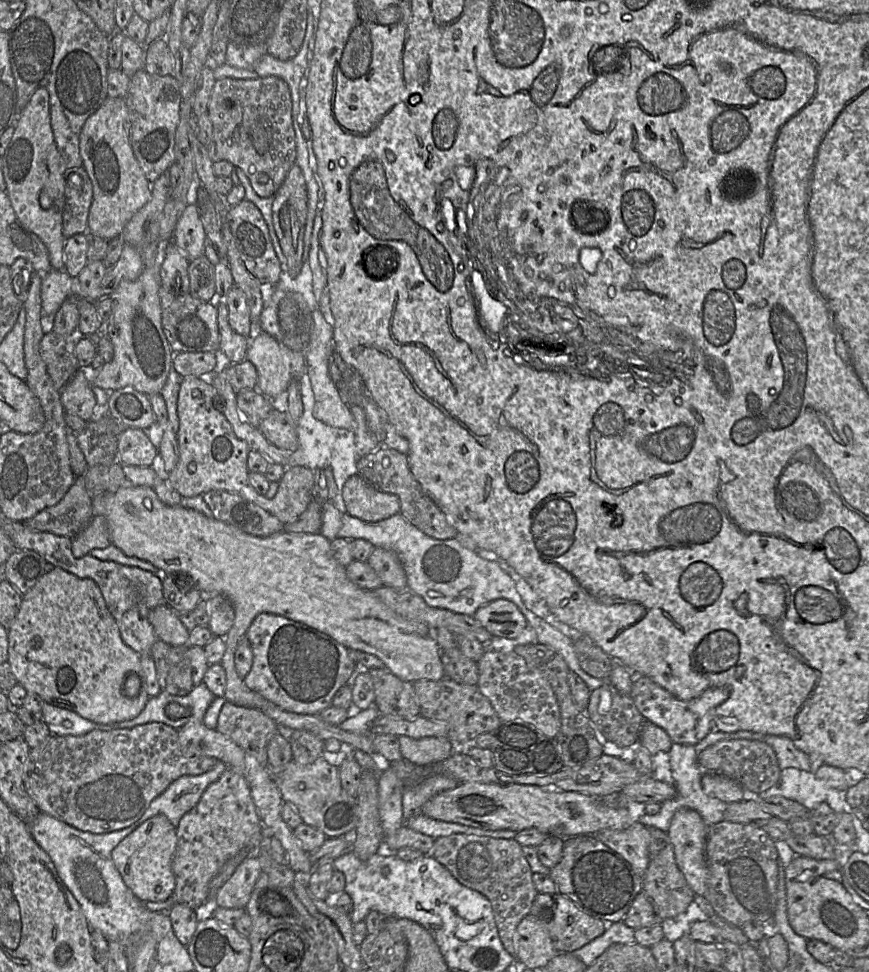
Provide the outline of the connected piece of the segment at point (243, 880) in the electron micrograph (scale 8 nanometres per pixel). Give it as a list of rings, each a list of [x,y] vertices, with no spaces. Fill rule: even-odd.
[[[258,856],[246,858],[218,890],[214,897],[214,906],[228,909],[245,908],[261,872]]]

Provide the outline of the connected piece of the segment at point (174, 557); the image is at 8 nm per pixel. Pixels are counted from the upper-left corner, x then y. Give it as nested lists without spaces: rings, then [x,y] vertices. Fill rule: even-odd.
[[[148,486],[119,488],[115,492],[96,494],[92,497],[92,509],[93,516],[102,515],[106,517],[108,521],[111,542],[113,545],[121,549],[125,555],[150,562],[152,565],[162,570],[166,575],[187,575],[193,580],[194,587],[199,589],[203,593],[203,595],[220,594],[225,596],[232,603],[235,613],[234,623],[224,637],[226,643],[226,650],[220,663],[221,666],[224,668],[226,674],[226,689],[224,694],[224,699],[226,701],[229,701],[238,706],[257,709],[261,709],[263,706],[266,705],[266,703],[271,703],[259,693],[250,690],[246,686],[243,678],[241,678],[236,671],[234,658],[235,650],[239,640],[243,636],[245,636],[253,619],[258,614],[264,612],[280,615],[293,621],[305,624],[330,636],[335,641],[345,646],[347,649],[355,649],[375,655],[383,661],[388,670],[390,670],[396,677],[403,681],[413,683],[418,680],[441,680],[445,678],[443,664],[441,662],[441,650],[438,646],[436,639],[437,630],[431,630],[426,624],[409,620],[400,616],[392,609],[390,609],[387,605],[385,605],[373,593],[373,591],[361,588],[355,583],[353,583],[346,574],[346,568],[340,563],[338,563],[334,558],[330,547],[330,540],[321,535],[320,533],[287,532],[283,530],[267,537],[254,536],[252,534],[248,534],[242,531],[236,526],[219,521],[214,517],[209,518],[196,510],[184,508],[181,505],[168,506],[160,501],[154,490],[154,487]]]

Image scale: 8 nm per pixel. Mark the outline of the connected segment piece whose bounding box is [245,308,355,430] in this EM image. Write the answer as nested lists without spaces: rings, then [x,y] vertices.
[[[317,308],[312,312],[313,316],[313,324],[312,324],[312,332],[310,335],[309,344],[304,351],[294,351],[285,346],[283,343],[277,341],[271,335],[260,331],[255,325],[255,332],[252,337],[249,338],[249,344],[246,353],[246,360],[249,360],[256,368],[258,374],[257,384],[255,386],[255,391],[258,393],[264,394],[266,397],[275,397],[278,394],[286,391],[292,381],[298,381],[304,373],[308,373],[311,387],[314,394],[314,408],[313,408],[313,416],[325,423],[326,425],[354,430],[355,428],[355,420],[353,415],[351,414],[350,407],[344,402],[341,393],[333,382],[330,374],[329,374],[329,358],[331,353],[334,350],[334,334],[333,327],[331,325],[331,320],[329,319],[327,313],[324,313],[321,309]]]

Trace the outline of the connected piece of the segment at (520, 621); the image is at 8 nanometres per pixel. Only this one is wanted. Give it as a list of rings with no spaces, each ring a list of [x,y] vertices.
[[[497,599],[477,609],[473,617],[493,636],[515,639],[528,622],[510,600]]]

